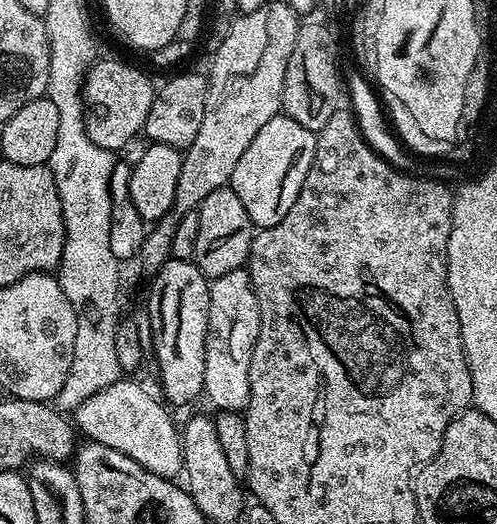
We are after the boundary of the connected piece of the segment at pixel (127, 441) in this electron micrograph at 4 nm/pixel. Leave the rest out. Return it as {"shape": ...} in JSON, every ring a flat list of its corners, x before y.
{"shape":[[120,378,103,391,88,397,73,412,76,429,85,434,88,441,104,444,130,456,149,472,167,479,182,473,182,448,180,431,174,424,168,407,158,400,137,381]]}

